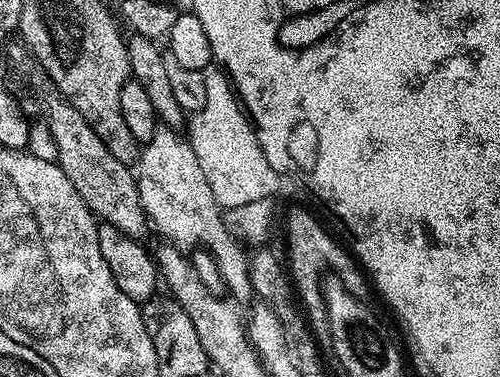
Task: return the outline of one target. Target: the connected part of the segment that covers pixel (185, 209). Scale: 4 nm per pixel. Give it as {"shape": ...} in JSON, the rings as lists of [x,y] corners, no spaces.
{"shape":[[[161,124],[153,132],[153,140],[140,149],[137,163],[139,199],[147,211],[150,225],[167,237],[164,239],[180,248],[200,242],[215,257],[219,274],[227,285],[226,293],[236,303],[244,304],[253,298],[248,255],[243,255],[244,247],[229,229],[221,207],[215,201],[213,188],[209,188],[209,180],[205,180],[201,164],[197,164],[197,152],[193,152],[190,141],[179,133],[178,129]]]}

